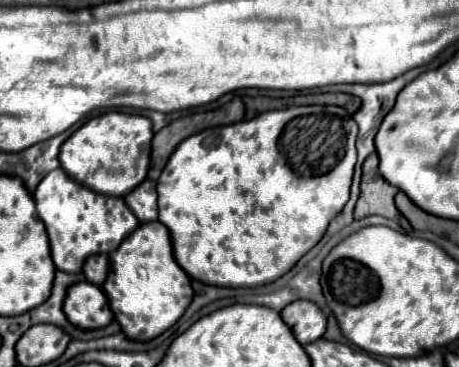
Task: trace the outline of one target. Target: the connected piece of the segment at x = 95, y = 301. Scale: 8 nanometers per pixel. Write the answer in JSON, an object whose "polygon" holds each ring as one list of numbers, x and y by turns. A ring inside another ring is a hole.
{"polygon":[[87,281,69,287,63,311,67,319,83,331,101,329,113,321,113,311,109,309,105,293,101,291,101,287]]}

